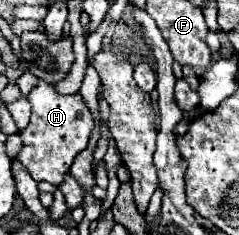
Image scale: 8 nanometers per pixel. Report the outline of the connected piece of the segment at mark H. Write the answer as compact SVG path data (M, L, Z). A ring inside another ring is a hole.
M40 80L40 84L28 94L28 102L32 104L32 118L30 124L20 132L22 148L16 154L16 160L28 170L28 174L36 182L46 180L58 186L70 172L76 154L88 146L88 138L94 128L92 114L86 108L80 94L72 96L56 94L54 86L46 84L44 80Z

